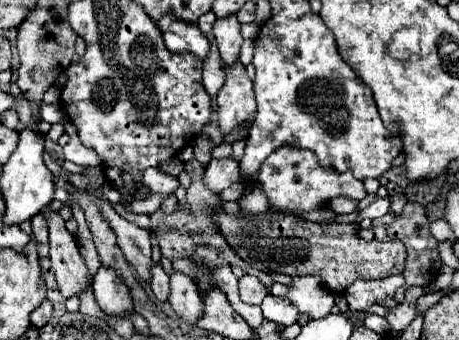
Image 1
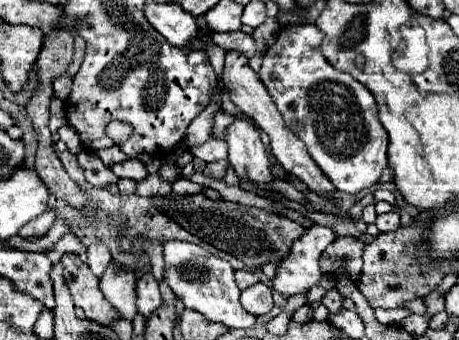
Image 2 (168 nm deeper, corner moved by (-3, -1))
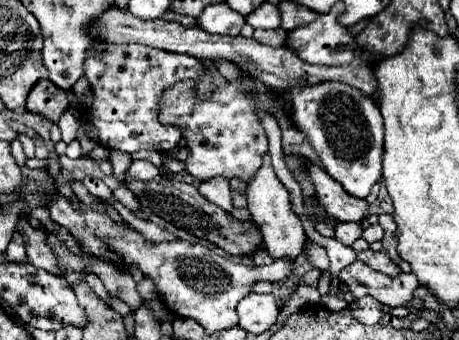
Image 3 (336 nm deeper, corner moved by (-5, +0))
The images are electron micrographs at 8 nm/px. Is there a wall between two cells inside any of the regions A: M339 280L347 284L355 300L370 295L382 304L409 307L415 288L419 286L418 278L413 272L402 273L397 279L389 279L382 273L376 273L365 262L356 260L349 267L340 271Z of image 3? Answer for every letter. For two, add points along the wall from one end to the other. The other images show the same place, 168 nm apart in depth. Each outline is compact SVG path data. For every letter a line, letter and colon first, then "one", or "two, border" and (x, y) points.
A: one

